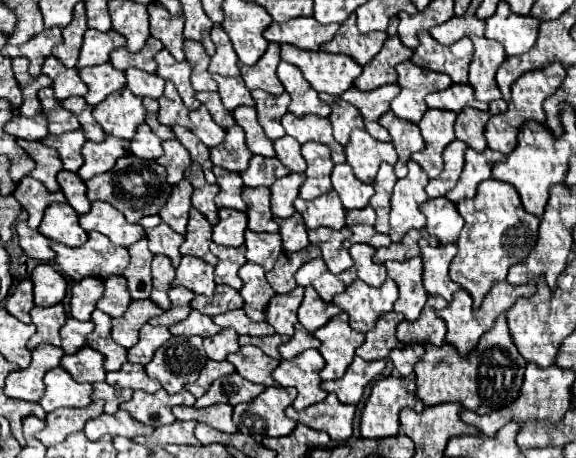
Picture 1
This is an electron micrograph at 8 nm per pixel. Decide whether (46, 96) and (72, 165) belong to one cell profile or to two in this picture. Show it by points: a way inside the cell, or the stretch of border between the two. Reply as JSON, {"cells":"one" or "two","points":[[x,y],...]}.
{"cells":"two","points":[[49,134],[61,135],[62,133],[69,133],[70,131],[75,131],[76,129],[81,128]]}

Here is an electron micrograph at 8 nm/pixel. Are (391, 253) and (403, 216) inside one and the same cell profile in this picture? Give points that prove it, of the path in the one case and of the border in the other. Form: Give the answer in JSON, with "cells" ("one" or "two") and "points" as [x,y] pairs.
{"cells":"two","points":[[393,242],[399,243],[400,241],[403,241],[404,235],[406,235],[408,231],[420,230],[425,228]]}

